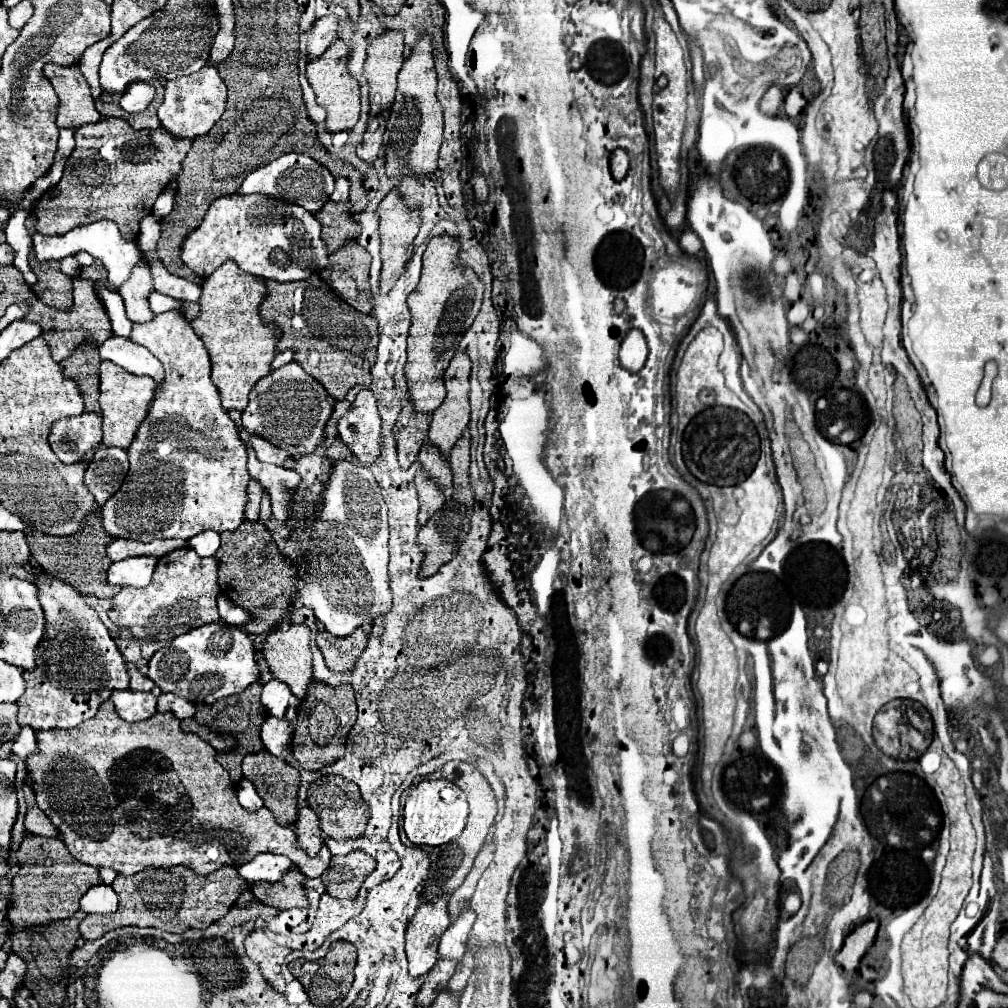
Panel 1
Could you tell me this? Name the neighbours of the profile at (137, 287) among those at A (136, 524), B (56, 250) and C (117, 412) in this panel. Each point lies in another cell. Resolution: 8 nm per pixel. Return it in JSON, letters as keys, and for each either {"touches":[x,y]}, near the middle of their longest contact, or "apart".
{"A":{"touches":[145,321]},"B":{"touches":[129,273]},"C":"apart"}

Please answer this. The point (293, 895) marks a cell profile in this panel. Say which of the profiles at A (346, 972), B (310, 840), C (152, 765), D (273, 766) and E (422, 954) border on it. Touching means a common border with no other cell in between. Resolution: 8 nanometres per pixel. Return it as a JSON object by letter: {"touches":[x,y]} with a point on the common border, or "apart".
{"A":"apart","B":"apart","C":{"touches":[299,870]},"D":"apart","E":"apart"}

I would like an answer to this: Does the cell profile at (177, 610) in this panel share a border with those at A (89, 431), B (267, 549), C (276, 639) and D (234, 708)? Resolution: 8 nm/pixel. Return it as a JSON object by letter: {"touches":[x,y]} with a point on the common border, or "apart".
{"A":"apart","B":{"touches":[217,573]},"C":"apart","D":"apart"}

